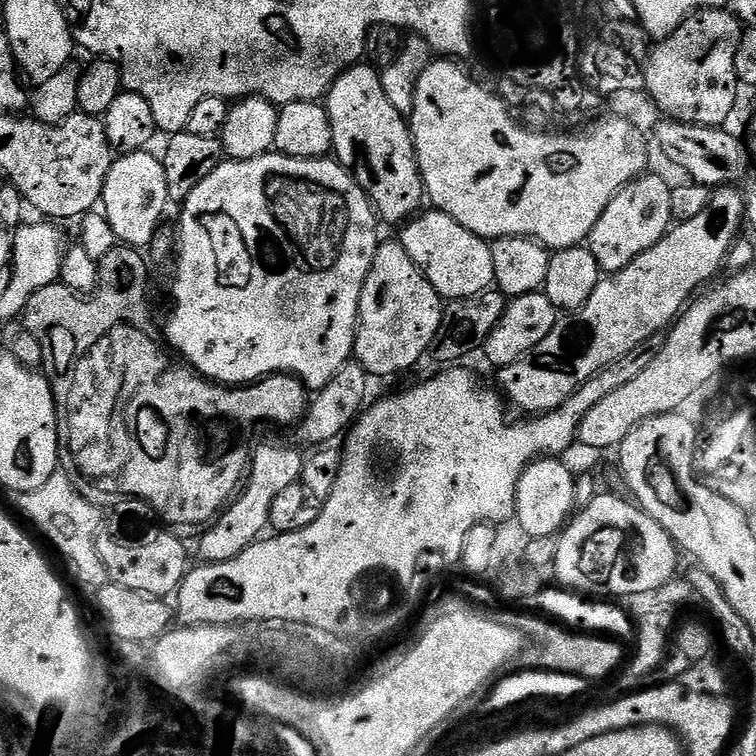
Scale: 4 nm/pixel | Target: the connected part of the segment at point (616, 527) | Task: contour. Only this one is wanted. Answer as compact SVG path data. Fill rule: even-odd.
M598 494L569 519L559 537L554 565L555 583L570 592L587 594L592 598L644 596L647 592L656 594L662 586L677 579L676 567L680 560L682 561L681 553L670 534L666 534L666 530L662 530L662 526L658 526L658 522L654 522L654 518L650 518L631 499Z

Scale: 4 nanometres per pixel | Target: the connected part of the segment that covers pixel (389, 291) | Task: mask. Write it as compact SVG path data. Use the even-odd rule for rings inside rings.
M399 242L381 243L360 299L360 323L356 329L355 359L369 377L396 376L425 359L438 334L446 304L420 273Z

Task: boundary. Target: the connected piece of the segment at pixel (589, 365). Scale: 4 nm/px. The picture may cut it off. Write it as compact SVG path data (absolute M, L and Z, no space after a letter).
M732 186L713 191L711 203L708 208L702 210L702 214L669 228L668 233L657 244L650 246L646 254L634 258L634 262L630 262L626 270L605 275L583 307L575 314L561 317L554 330L546 334L546 338L533 352L514 362L509 368L499 369L499 387L503 395L509 401L512 399L524 414L543 414L560 408L577 389L602 369L620 360L630 350L649 343L653 339L652 336L660 330L665 331L681 315L689 300L701 291L699 288L720 267L725 267L732 247L741 235L740 227L744 228L745 224L744 202L740 192Z

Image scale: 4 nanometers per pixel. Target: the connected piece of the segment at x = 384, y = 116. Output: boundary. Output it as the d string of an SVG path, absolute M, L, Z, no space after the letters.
M364 62L348 68L328 89L326 107L330 118L332 152L335 159L345 166L356 164L354 175L360 188L372 201L377 217L383 223L385 220L388 224L396 224L395 226L403 225L413 219L421 211L420 203L425 203L426 200L424 179L420 177L409 121L398 110L394 110L394 106L390 106L390 98L386 98L386 90L382 90L380 72Z

